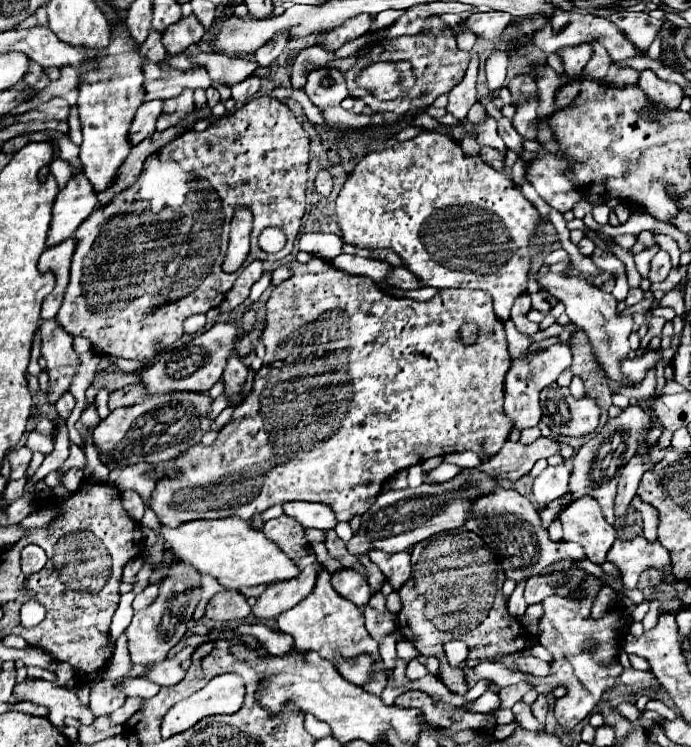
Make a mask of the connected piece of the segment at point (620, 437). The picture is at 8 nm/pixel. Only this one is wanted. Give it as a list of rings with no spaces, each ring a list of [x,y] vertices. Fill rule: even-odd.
[[[627,407],[619,417],[609,419],[607,425],[577,451],[575,461],[573,461],[575,463],[573,465],[573,473],[571,473],[569,487],[567,487],[567,493],[571,495],[571,499],[565,505],[589,495],[589,497],[597,499],[597,503],[601,505],[603,515],[607,519],[613,519],[613,499],[611,497],[599,497],[599,487],[609,483],[617,475],[617,471],[623,465],[627,465],[629,459],[637,453],[639,441],[647,433],[649,423],[651,423],[651,417],[641,407]]]

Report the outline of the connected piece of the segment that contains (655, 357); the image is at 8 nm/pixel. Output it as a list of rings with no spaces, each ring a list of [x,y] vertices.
[[[647,351],[643,353],[641,357],[635,357],[635,359],[625,359],[621,363],[621,371],[625,373],[625,377],[633,379],[635,385],[639,385],[647,373],[647,369],[651,365],[655,365],[657,361],[661,359],[661,351]]]

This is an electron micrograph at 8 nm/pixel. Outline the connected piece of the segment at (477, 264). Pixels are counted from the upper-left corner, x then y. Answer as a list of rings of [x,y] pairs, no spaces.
[[[421,131],[409,141],[393,141],[383,149],[369,151],[347,175],[335,211],[343,231],[343,243],[363,249],[393,249],[403,265],[427,287],[489,291],[493,295],[495,315],[501,321],[509,319],[513,301],[527,289],[531,269],[529,245],[541,221],[537,209],[505,171],[493,169],[481,157],[465,157],[461,145],[449,135]]]

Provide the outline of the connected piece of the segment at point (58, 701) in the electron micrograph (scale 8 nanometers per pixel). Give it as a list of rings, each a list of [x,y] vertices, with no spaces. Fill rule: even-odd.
[[[23,681],[21,685],[15,685],[13,693],[17,697],[23,697],[25,701],[37,703],[37,705],[45,705],[49,707],[49,721],[53,721],[53,725],[57,729],[63,727],[63,719],[65,717],[73,717],[77,721],[81,721],[81,725],[91,725],[97,717],[91,713],[89,705],[83,705],[79,701],[79,697],[75,695],[75,691],[65,689],[65,687],[55,687],[49,681]]]

